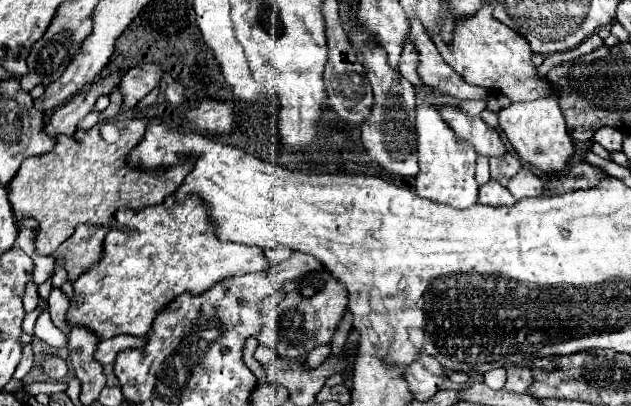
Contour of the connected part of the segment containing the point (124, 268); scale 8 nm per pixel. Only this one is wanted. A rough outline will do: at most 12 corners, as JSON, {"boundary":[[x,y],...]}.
{"boundary":[[200,198],[124,208],[66,318],[146,336],[184,292],[268,268]]}

